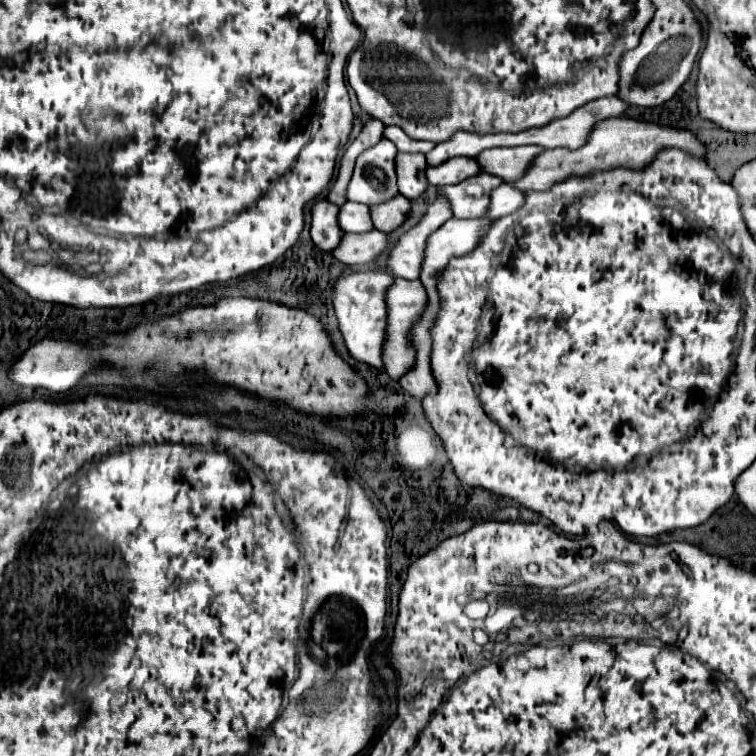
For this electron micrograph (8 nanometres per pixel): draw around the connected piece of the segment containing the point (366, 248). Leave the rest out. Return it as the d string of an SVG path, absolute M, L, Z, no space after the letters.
M372 230L368 234L346 234L332 256L348 266L358 266L378 258L388 246L384 232Z

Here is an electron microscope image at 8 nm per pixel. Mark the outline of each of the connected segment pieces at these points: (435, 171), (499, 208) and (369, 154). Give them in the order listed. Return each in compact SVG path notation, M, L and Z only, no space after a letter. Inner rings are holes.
M450 158L436 168L428 168L426 176L430 184L446 186L446 184L458 184L470 176L478 176L480 172L482 170L476 158Z
M504 182L502 186L498 186L492 192L492 202L490 202L486 218L498 220L502 216L508 216L508 214L520 210L524 206L524 198L526 198L526 194L522 190L510 186L510 182Z
M386 138L372 150L360 154L348 186L348 200L374 206L398 196L396 154L396 146L392 146Z

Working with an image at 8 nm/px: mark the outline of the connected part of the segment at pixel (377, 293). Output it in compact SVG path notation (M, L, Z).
M352 272L340 278L332 292L334 310L338 316L340 332L346 340L348 352L358 362L382 368L382 348L386 340L386 290L392 286L394 276L388 272Z

